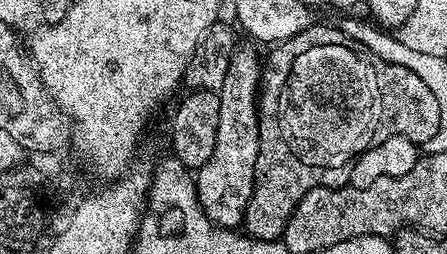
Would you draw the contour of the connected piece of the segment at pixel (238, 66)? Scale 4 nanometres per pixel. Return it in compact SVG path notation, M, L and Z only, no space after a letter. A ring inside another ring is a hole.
M241 43L233 52L230 60L230 70L218 89L220 105L218 106L218 138L214 138L214 154L206 158L206 162L195 169L194 179L196 193L202 210L212 219L217 228L239 229L244 222L244 211L250 202L251 191L254 190L255 163L259 152L259 110L257 95L261 79L262 56L251 48L251 43Z

